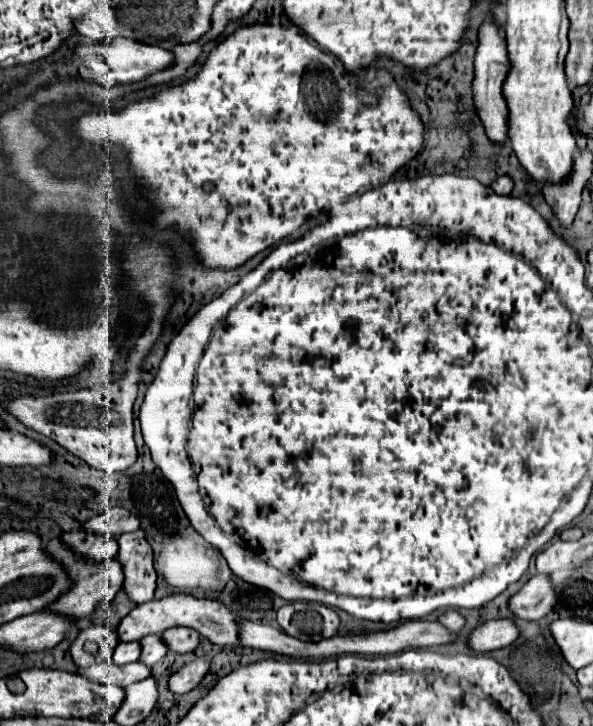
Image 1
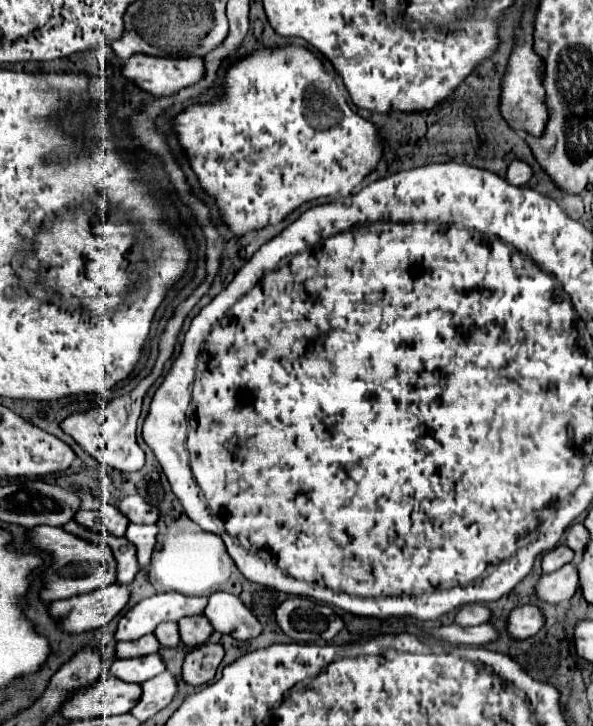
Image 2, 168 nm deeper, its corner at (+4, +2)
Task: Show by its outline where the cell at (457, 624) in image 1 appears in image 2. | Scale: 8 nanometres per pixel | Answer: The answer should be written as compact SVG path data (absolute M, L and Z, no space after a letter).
M464 605L458 609L456 617L454 617L454 623L456 625L482 625L490 619L490 611L482 605Z

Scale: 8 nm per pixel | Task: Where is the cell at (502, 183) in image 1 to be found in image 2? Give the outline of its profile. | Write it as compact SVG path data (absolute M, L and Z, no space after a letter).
M514 161L510 167L508 167L508 171L506 171L506 181L510 183L510 185L516 185L516 187L520 187L520 185L526 185L526 181L532 177L532 169L526 165L526 163L522 163L522 161Z

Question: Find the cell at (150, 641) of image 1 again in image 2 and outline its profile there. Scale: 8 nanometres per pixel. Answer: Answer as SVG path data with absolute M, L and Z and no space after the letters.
M160 623L156 629L154 629L154 635L160 643L160 647L176 647L180 643L180 635L178 635L178 629L176 629L176 623Z

